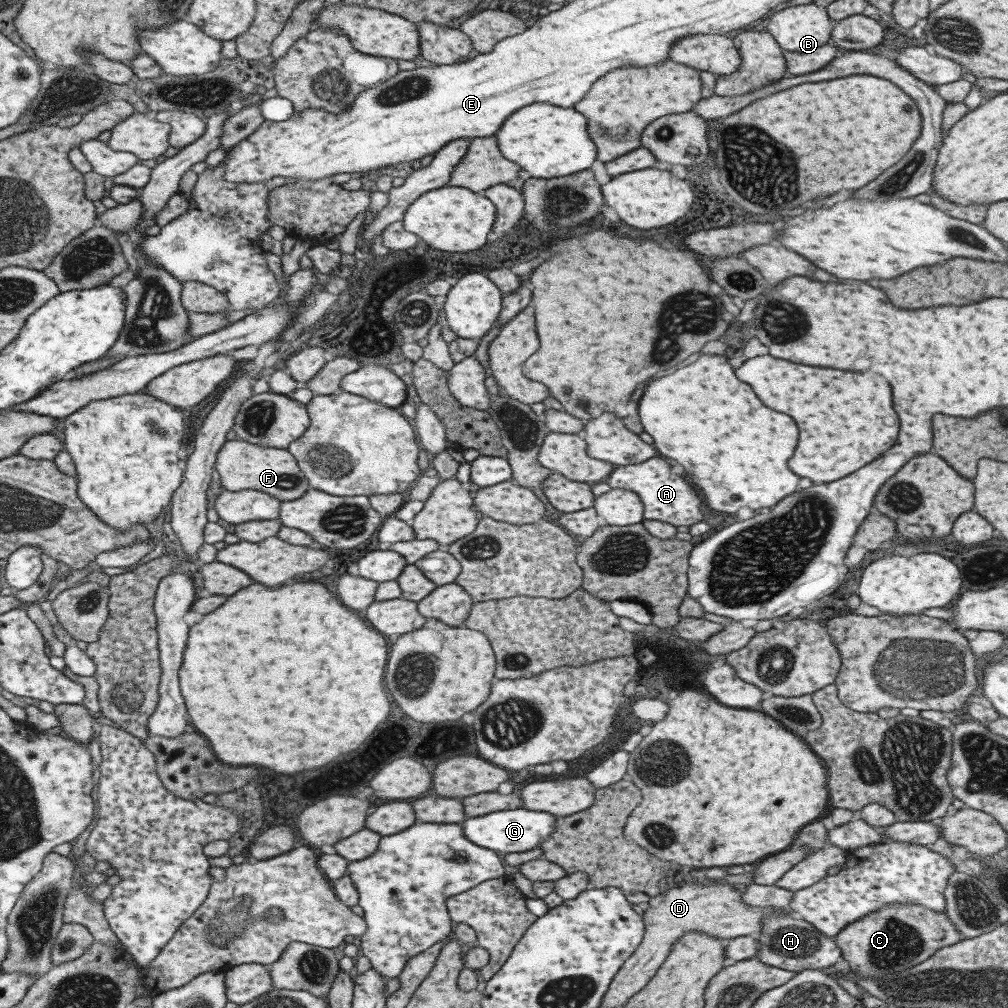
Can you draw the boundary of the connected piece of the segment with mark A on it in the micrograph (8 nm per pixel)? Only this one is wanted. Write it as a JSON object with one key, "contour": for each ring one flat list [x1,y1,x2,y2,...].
{"contour":[[657,456,644,460,639,464,614,466,604,480,609,488,623,488,638,495,643,506,642,520,659,520,671,526,691,526,703,521,705,504,699,491,679,474,671,474,671,466,667,460]]}

